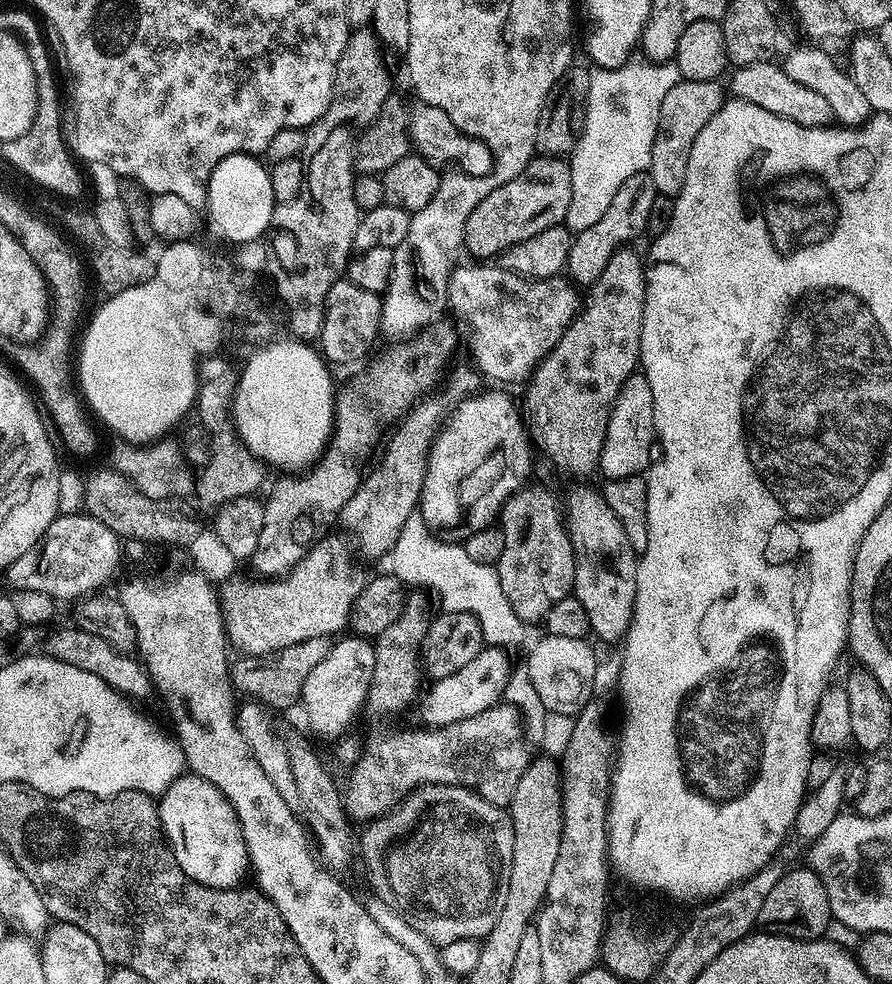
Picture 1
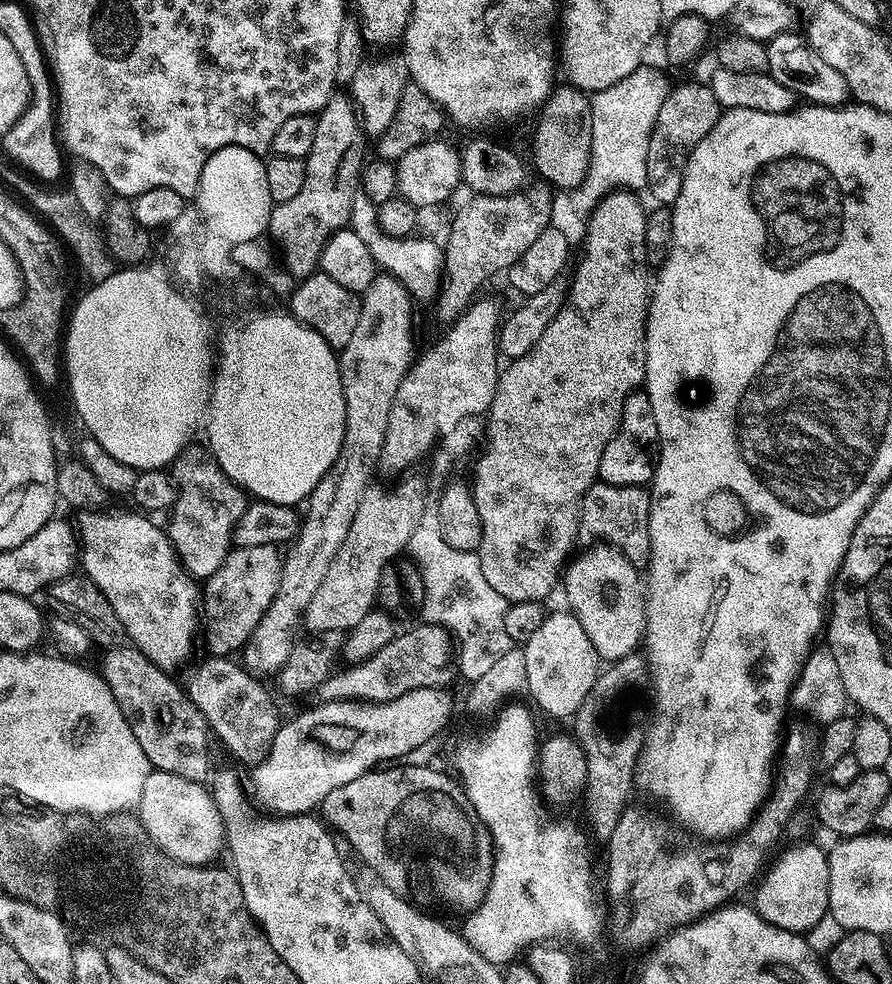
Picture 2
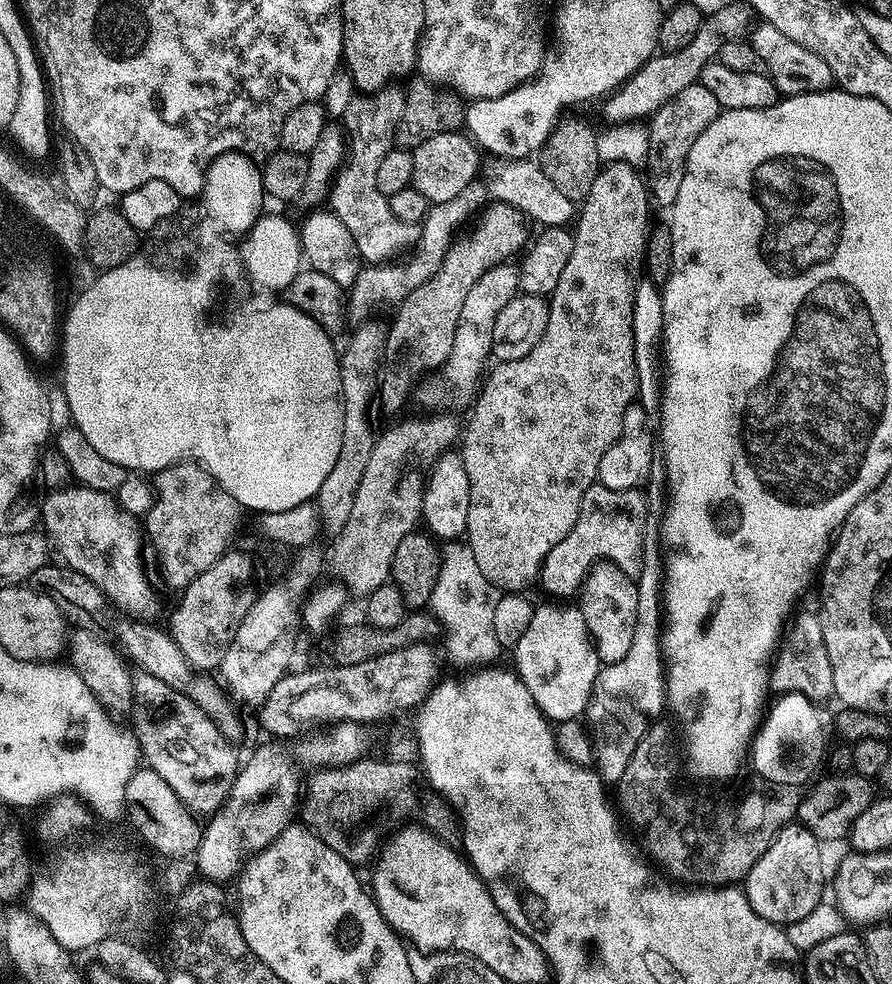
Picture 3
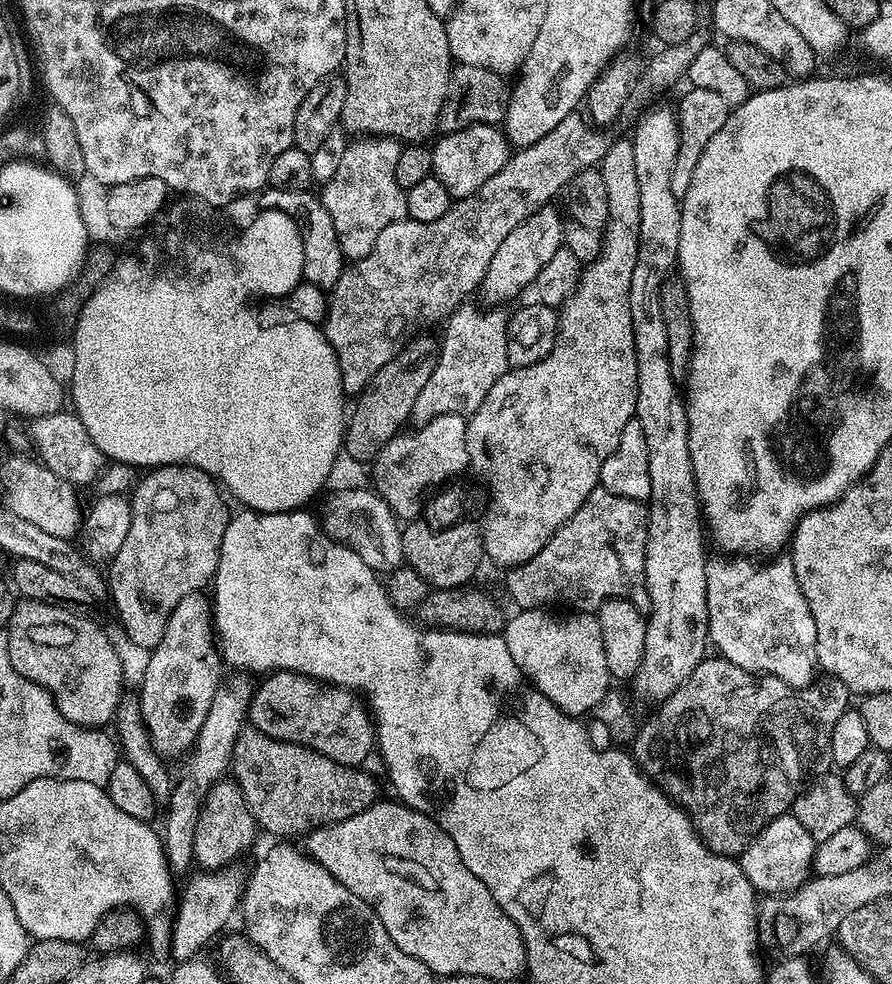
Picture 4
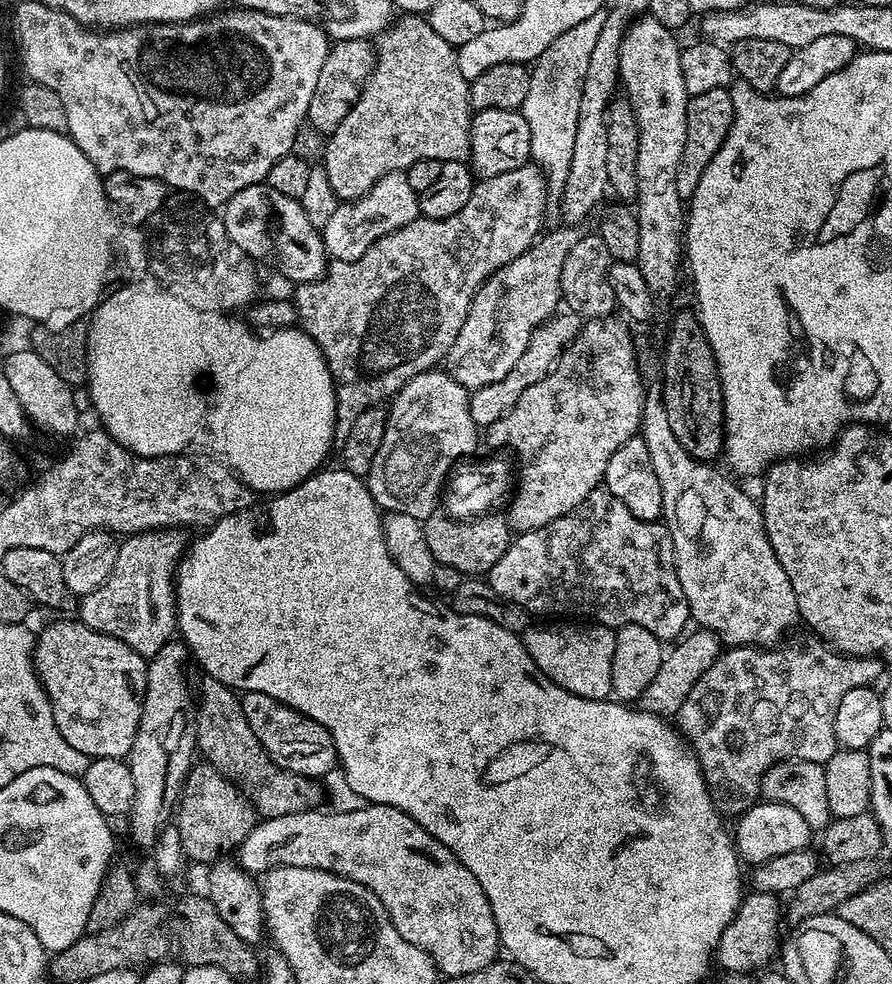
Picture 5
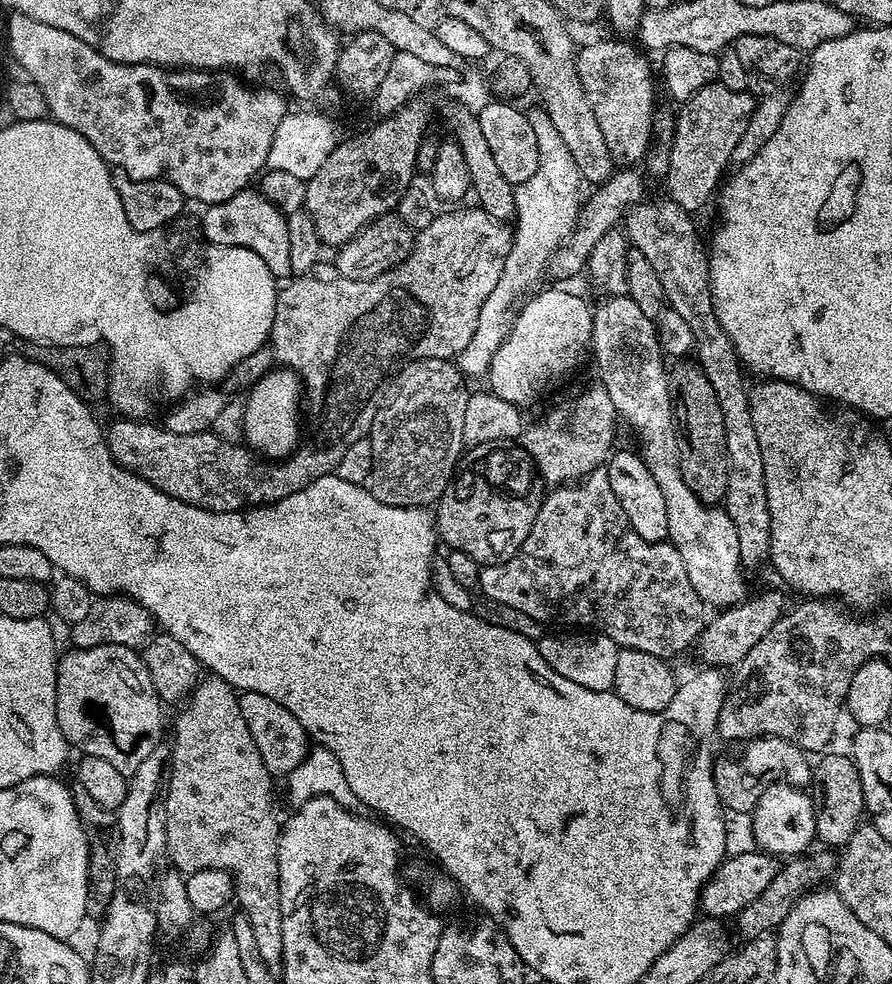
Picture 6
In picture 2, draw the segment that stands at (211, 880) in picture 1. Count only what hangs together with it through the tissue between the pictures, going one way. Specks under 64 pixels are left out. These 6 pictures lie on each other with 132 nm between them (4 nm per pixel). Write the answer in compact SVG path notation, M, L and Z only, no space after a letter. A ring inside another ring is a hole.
M151 771L146 778L146 786L142 790L142 798L138 805L138 819L148 832L152 843L180 864L189 866L208 866L221 851L226 848L226 837L224 835L224 823L218 814L218 806L214 802L211 791L201 781L187 780L178 774L169 772Z

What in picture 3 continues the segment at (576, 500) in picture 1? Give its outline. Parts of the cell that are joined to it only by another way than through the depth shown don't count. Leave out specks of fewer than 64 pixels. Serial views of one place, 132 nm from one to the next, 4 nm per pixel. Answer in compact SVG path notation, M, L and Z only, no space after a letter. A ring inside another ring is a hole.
M602 562L584 579L584 586L578 593L578 607L601 665L622 662L630 651L630 642L634 642L634 622L638 622L636 580L627 576L621 568Z

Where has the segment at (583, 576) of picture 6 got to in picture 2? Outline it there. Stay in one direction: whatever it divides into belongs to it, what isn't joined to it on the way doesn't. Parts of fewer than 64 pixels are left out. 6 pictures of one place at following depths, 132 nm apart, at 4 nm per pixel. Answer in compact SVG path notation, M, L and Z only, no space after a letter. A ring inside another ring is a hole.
M597 482L590 486L590 490L586 490L586 494L580 499L580 527L586 533L596 536L597 541L613 544L625 558L633 564L638 570L647 569L650 562L650 534L648 527L650 526L650 492L644 486L614 486L613 484L605 484Z

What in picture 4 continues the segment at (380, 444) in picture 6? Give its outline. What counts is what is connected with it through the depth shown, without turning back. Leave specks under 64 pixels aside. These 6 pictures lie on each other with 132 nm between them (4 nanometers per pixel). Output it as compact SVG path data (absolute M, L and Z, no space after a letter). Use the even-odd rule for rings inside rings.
M446 413L442 414L440 417L435 417L430 421L426 421L421 423L419 426L413 427L413 432L408 432L409 430L401 431L399 436L396 436L392 439L390 443L388 443L383 450L381 450L378 455L376 455L374 463L371 465L372 468L372 476L376 479L376 484L374 484L375 491L379 493L380 497L385 500L386 503L389 504L390 510L395 514L396 517L399 517L401 521L407 522L409 520L417 519L423 513L425 501L426 501L426 493L424 491L427 488L435 489L437 486L443 485L445 482L443 480L448 480L451 476L456 476L459 474L463 468L467 469L469 467L468 463L468 451L466 450L466 434L468 433L468 422L467 419L463 415L458 413Z

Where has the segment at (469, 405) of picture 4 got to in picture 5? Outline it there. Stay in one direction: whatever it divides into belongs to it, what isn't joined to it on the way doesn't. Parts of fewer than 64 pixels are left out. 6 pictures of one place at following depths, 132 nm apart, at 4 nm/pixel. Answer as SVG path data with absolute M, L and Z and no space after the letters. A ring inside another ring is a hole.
M559 227L548 234L543 233L536 243L532 244L522 255L512 259L506 266L500 267L494 274L488 276L471 300L466 321L462 324L462 329L459 330L453 346L444 359L445 371L469 391L476 391L510 374L510 370L518 362L519 355L526 350L530 334L542 321L547 320L557 311L562 300L560 295L562 263L566 262L571 247L580 240L582 235L577 227Z

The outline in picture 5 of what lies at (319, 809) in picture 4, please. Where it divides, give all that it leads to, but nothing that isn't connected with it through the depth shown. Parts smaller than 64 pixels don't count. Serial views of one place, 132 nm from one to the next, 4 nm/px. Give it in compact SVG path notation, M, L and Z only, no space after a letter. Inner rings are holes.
M205 675L204 681L198 684L198 707L196 710L196 746L202 753L205 761L210 762L211 767L217 768L227 780L239 786L244 795L254 807L257 817L269 820L270 818L282 818L282 814L294 814L295 812L306 812L317 807L316 804L322 800L322 788L311 776L299 776L282 766L278 766L271 758L268 751L258 742L254 730L246 722L246 714L240 705L240 696L233 689L227 688L222 682L214 677Z

